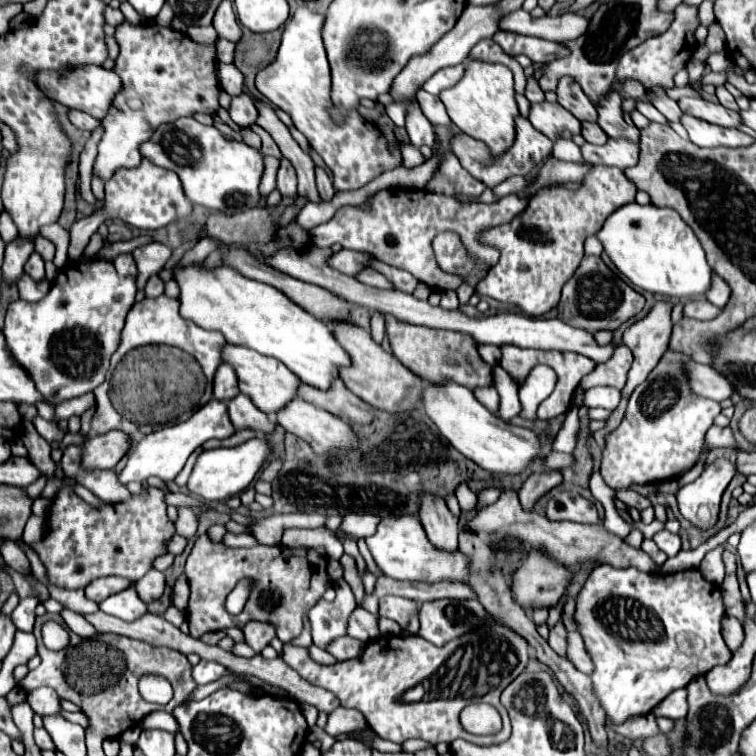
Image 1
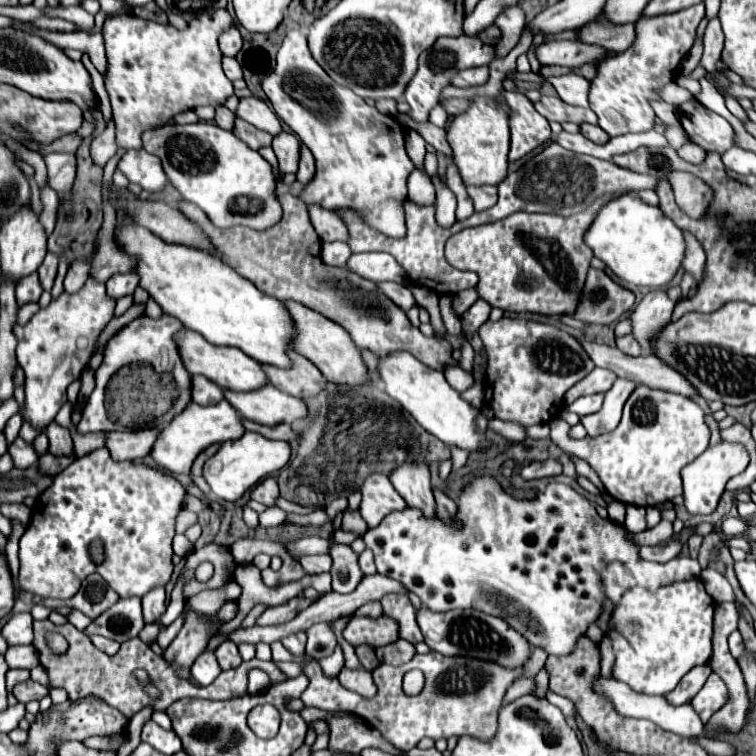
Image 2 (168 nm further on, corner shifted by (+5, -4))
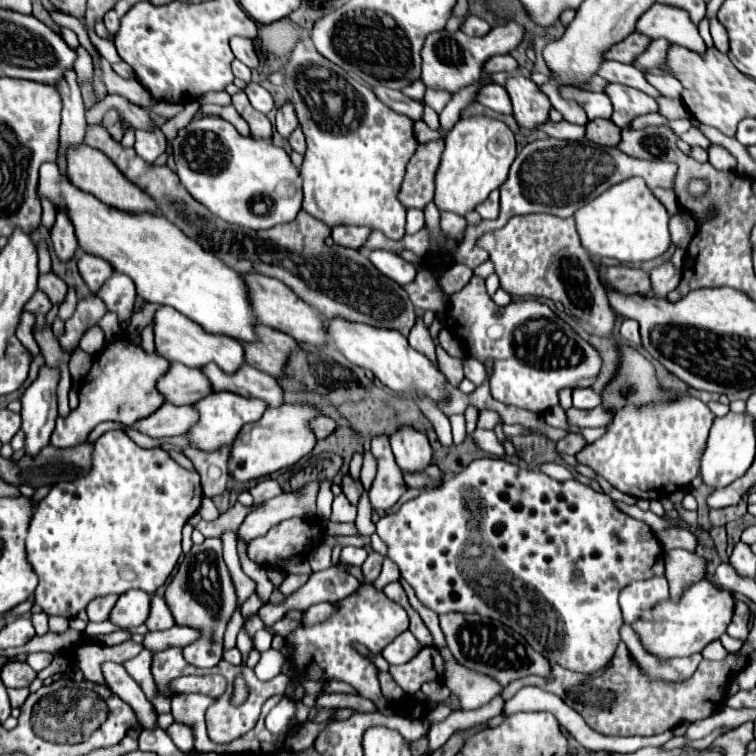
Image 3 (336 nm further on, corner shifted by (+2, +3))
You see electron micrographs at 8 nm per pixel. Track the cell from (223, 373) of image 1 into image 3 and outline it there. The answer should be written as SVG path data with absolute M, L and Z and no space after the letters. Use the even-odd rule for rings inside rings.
M181 363L169 365L169 371L165 371L165 375L157 381L157 391L161 391L165 401L173 405L193 405L197 399L213 393L211 383L201 371Z

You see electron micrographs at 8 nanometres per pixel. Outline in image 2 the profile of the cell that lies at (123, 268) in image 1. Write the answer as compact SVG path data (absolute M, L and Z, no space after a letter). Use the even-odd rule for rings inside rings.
M136 272L114 274L114 278L110 278L110 280L106 282L108 296L112 296L112 298L122 298L122 296L126 296L126 294L134 294L138 282L140 282L140 278L138 278Z

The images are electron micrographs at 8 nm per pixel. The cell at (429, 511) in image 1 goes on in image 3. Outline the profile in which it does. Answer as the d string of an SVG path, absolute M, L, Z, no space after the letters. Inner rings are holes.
M403 427L391 435L391 449L399 469L421 471L431 463L431 445L423 431L413 431L413 427Z

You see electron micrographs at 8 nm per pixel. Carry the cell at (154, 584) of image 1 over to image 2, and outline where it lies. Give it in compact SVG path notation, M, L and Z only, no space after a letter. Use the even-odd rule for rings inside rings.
M164 586L150 590L148 594L142 596L142 608L144 608L144 622L154 622L158 620L164 610L166 610L166 592Z

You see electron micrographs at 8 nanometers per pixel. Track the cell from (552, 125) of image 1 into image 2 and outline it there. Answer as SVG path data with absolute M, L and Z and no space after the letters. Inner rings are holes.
M540 96L540 100L534 104L542 116L546 116L548 122L590 122L596 124L596 114L590 108L578 108L578 106L568 106L564 104L558 96Z

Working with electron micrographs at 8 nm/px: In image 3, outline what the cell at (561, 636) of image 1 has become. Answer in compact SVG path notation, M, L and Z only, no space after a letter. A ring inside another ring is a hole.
M621 641L613 661L603 671L595 675L583 675L553 663L553 681L545 681L539 677L525 677L513 681L509 687L503 689L503 701L509 701L521 687L535 685L541 687L543 691L559 695L569 707L573 707L585 719L585 723L591 729L595 729L601 735L619 735L619 737L657 735L663 731L671 731L677 723L681 723L681 719L691 723L719 711L725 705L731 677L737 671L745 669L747 663L749 663L747 657L741 657L739 653L729 653L723 661L703 659L697 671L689 679L679 683L649 679L649 675L641 671L641 667L635 663L629 649Z

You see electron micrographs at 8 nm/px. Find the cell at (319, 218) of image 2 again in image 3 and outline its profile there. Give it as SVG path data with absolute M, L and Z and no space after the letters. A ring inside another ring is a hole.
M333 227L333 241L341 247L359 249L365 245L365 239L369 239L371 229L369 227Z

